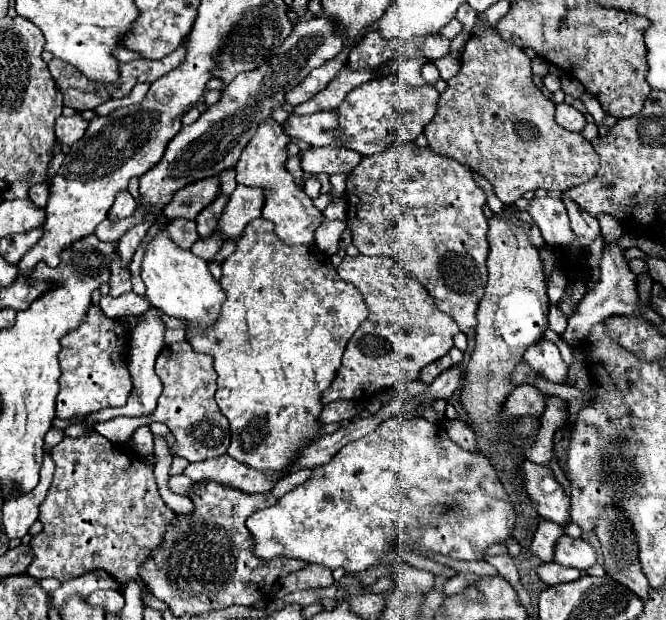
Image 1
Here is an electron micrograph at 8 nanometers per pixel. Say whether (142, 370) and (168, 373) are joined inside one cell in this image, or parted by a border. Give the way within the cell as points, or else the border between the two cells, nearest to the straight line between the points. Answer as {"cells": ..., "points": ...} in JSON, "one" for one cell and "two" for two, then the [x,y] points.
{"cells":"two","points":[[115,418],[118,416],[149,416],[157,409],[158,399],[162,394],[162,382],[159,380],[154,367],[158,355],[166,345]]}

